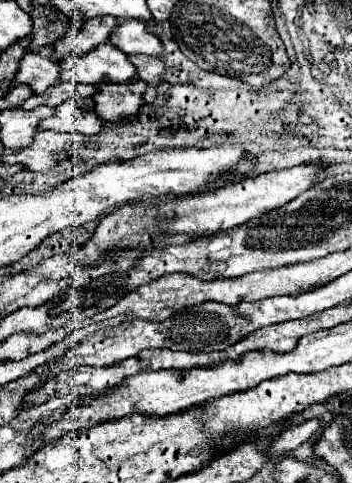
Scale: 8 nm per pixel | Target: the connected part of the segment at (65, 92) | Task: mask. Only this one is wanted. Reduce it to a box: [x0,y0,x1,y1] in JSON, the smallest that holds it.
[45,83,97,107]

